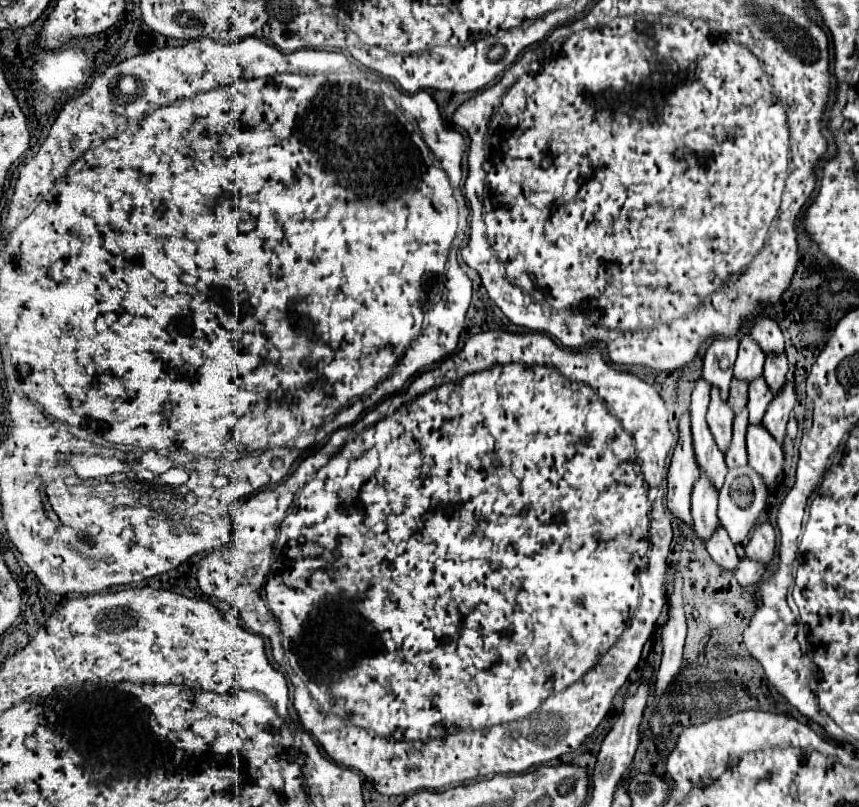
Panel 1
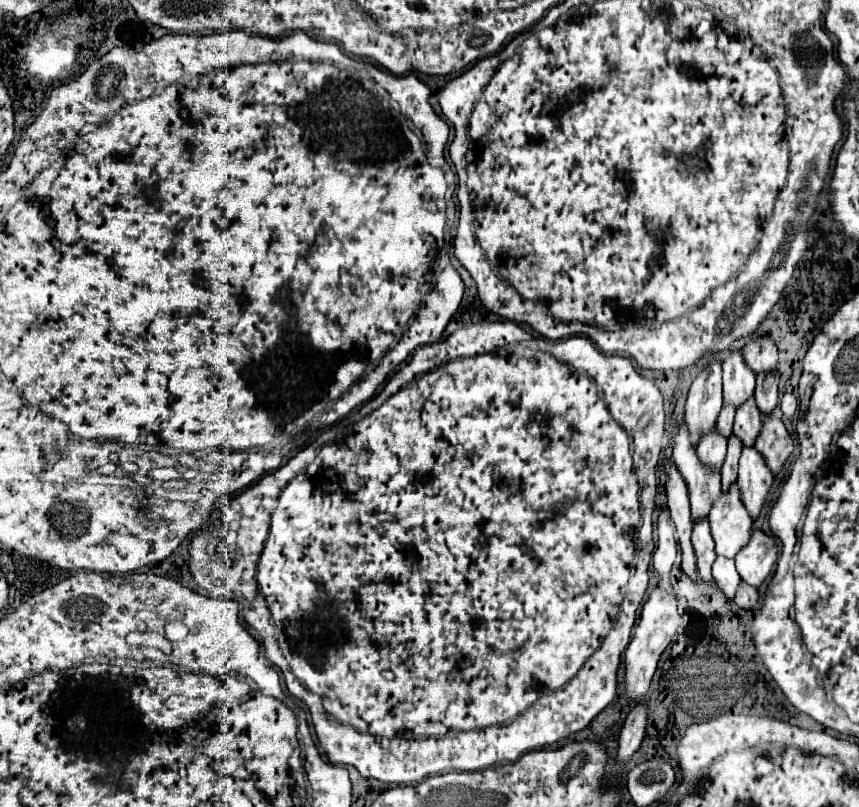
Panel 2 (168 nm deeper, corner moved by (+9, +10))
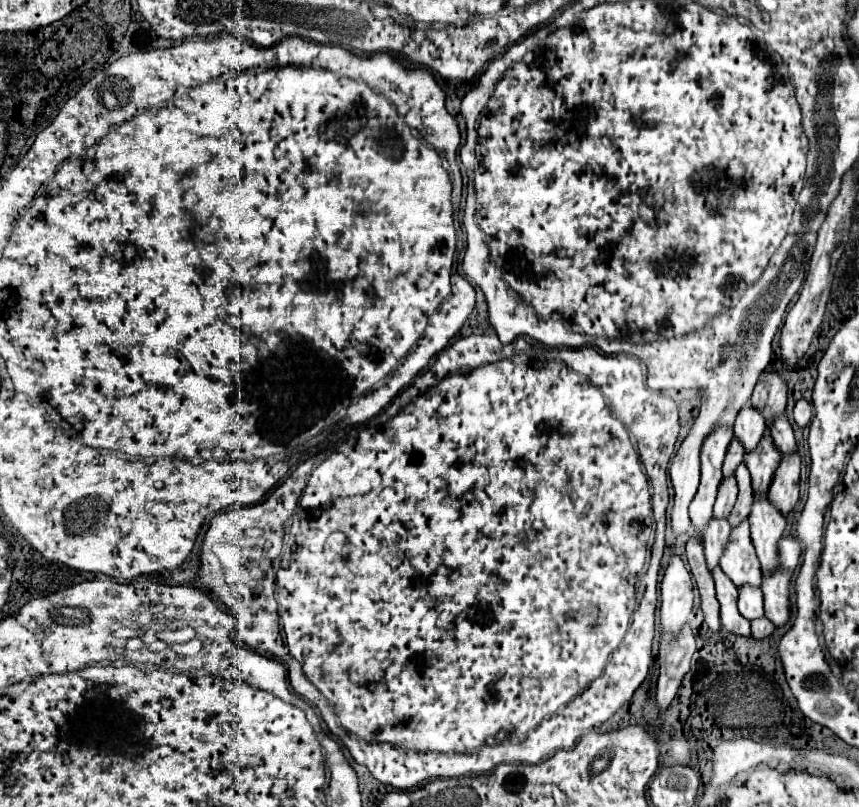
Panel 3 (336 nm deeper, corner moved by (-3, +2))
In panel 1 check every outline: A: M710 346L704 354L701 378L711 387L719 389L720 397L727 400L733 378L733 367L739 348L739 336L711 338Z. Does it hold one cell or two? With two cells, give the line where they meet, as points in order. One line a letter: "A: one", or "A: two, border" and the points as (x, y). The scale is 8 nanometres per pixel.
A: one

